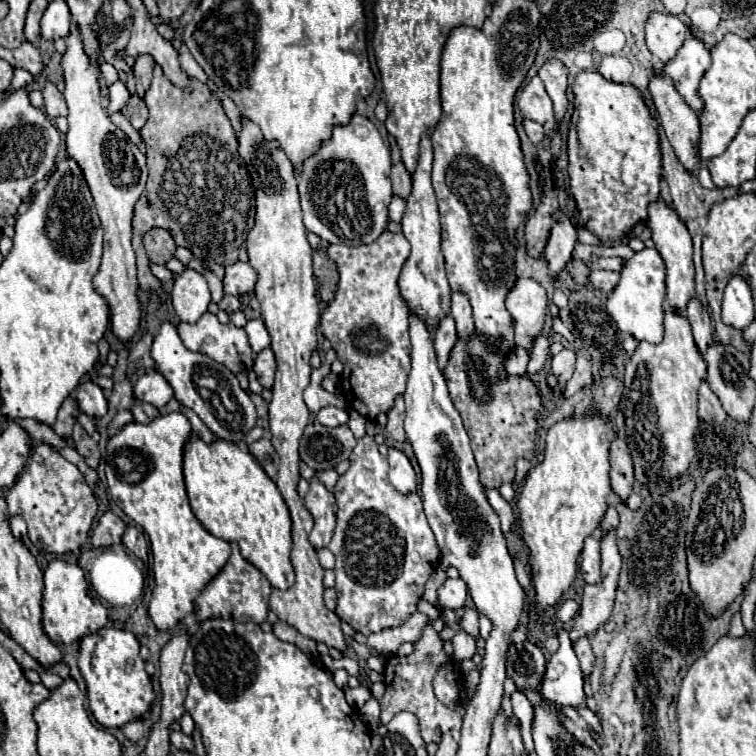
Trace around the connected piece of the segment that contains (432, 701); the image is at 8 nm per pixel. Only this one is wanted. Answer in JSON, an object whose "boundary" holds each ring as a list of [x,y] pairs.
{"boundary":[[[429,623],[423,631],[423,637],[415,643],[415,651],[409,657],[393,657],[385,663],[385,697],[381,703],[381,723],[387,725],[399,711],[411,711],[419,717],[421,725],[421,737],[425,743],[439,743],[441,735],[451,729],[461,729],[461,713],[445,707],[433,693],[433,673],[437,671],[437,665],[441,661],[449,661],[449,657],[443,651],[443,639],[439,639],[439,633],[433,629],[433,623]]]}

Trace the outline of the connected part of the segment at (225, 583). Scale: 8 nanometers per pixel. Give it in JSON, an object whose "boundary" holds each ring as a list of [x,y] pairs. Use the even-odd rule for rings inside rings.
{"boundary":[[[235,541],[231,543],[231,549],[233,549],[233,553],[231,553],[227,565],[223,567],[223,571],[197,597],[195,615],[199,621],[205,621],[209,617],[229,617],[235,621],[263,623],[269,613],[271,585],[269,585],[267,577],[239,553],[239,545]]]}

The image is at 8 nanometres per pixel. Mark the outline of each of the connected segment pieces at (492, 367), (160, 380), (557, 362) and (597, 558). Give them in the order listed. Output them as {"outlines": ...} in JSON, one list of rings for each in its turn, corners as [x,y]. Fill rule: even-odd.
{"outlines":[[[[473,335],[469,345],[461,345],[461,341],[455,343],[449,365],[443,371],[453,405],[471,437],[471,449],[485,487],[499,487],[501,483],[511,481],[517,459],[533,459],[537,439],[535,413],[543,407],[543,397],[531,379],[507,377],[505,383],[497,379],[503,363],[505,359],[497,357],[493,345],[485,345],[477,335]]],[[[153,371],[139,377],[139,381],[135,383],[135,397],[161,409],[173,399],[173,389],[169,389],[169,381],[165,381],[161,373]]],[[[563,349],[561,353],[557,353],[557,357],[551,359],[551,371],[561,383],[567,383],[571,379],[573,367],[575,367],[575,351],[571,349]]],[[[595,537],[585,539],[585,547],[581,553],[581,575],[585,583],[601,581],[601,553],[599,553],[599,541]]]]}

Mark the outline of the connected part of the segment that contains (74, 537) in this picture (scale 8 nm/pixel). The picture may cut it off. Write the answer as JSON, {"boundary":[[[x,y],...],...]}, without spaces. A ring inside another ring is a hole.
{"boundary":[[[39,443],[33,447],[29,465],[19,477],[15,487],[5,495],[9,515],[23,515],[29,527],[29,541],[53,555],[75,553],[89,537],[97,501],[91,487],[85,483],[81,471],[49,445]]]}

